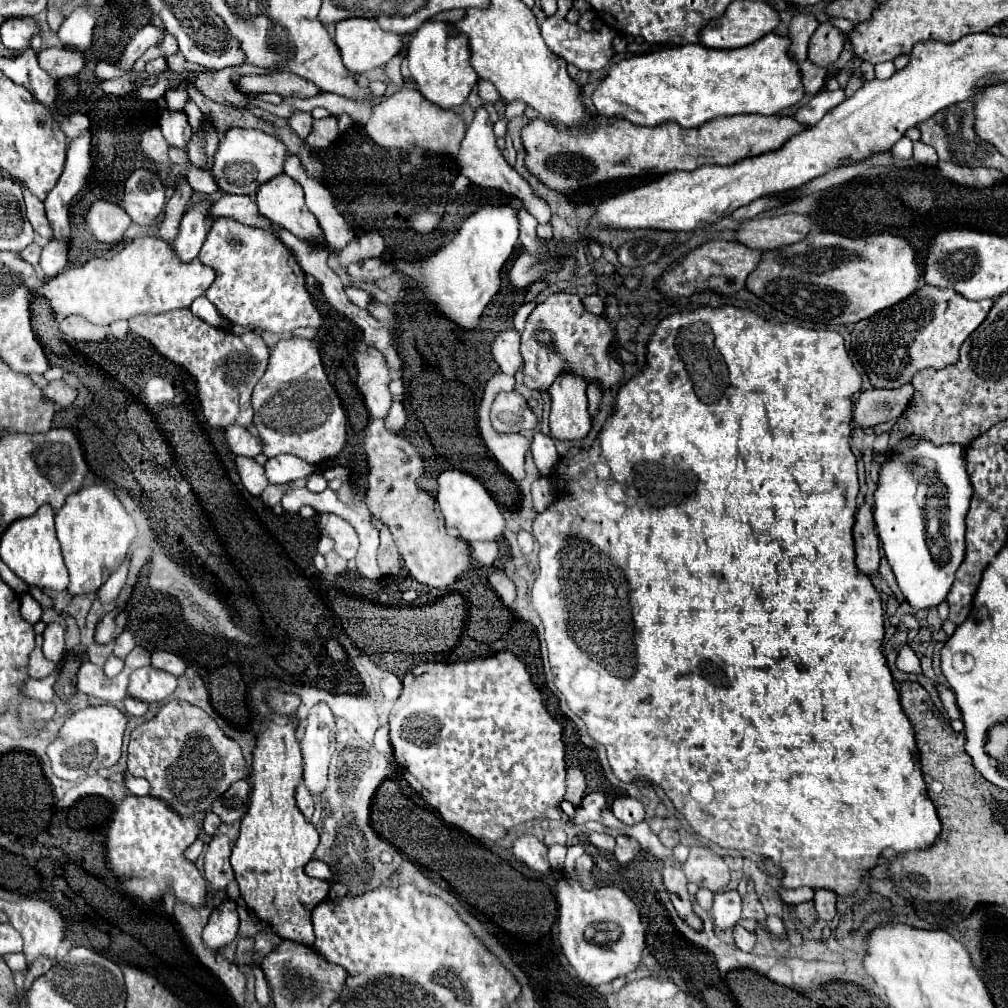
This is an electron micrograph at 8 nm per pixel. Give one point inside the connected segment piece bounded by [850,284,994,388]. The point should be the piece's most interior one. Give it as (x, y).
(925, 331)

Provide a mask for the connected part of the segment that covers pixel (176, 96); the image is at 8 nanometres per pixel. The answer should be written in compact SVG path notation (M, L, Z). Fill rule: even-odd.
M183 81L178 88L165 93L165 99L169 109L179 111L184 109L184 105L188 97L187 88L187 83Z

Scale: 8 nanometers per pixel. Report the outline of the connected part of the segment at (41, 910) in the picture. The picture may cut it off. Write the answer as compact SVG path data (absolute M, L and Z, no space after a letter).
M22 896L18 902L6 902L4 906L10 924L24 941L26 970L38 956L54 958L58 944L64 940L64 920L58 910L48 902Z

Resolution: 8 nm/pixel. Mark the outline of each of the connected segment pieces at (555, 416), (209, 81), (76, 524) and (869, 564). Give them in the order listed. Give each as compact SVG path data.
M564 374L550 388L550 432L558 440L586 438L592 428L584 382L584 378Z
M243 64L238 67L226 67L221 70L202 70L196 74L196 78L188 80L198 92L204 96L212 98L218 104L224 106L236 106L244 108L246 106L246 96L236 92L236 88L230 84L230 78L233 74L245 75L264 75L274 72L270 69L263 69L250 64Z
M94 484L68 496L66 504L56 512L56 534L70 574L66 592L74 596L96 592L118 570L136 536L136 526L116 494L104 484Z
M862 504L856 512L854 522L854 546L856 546L856 564L860 572L872 576L878 572L880 564L880 552L878 552L878 534L874 528L874 516L872 506Z

